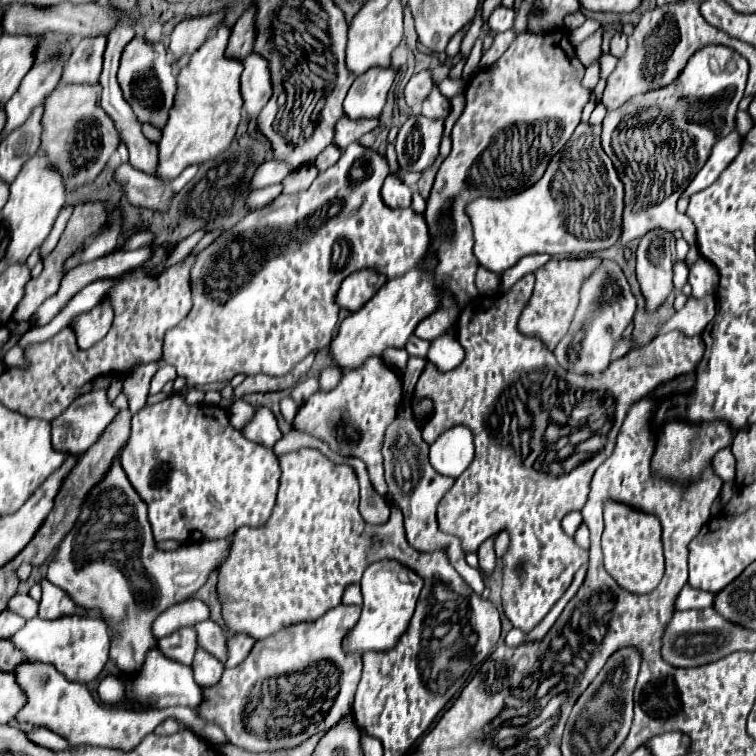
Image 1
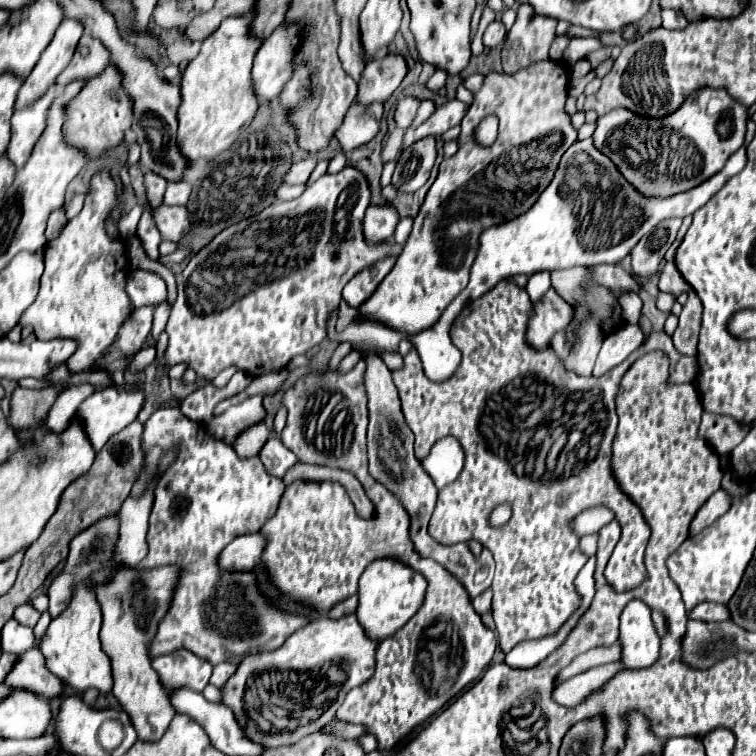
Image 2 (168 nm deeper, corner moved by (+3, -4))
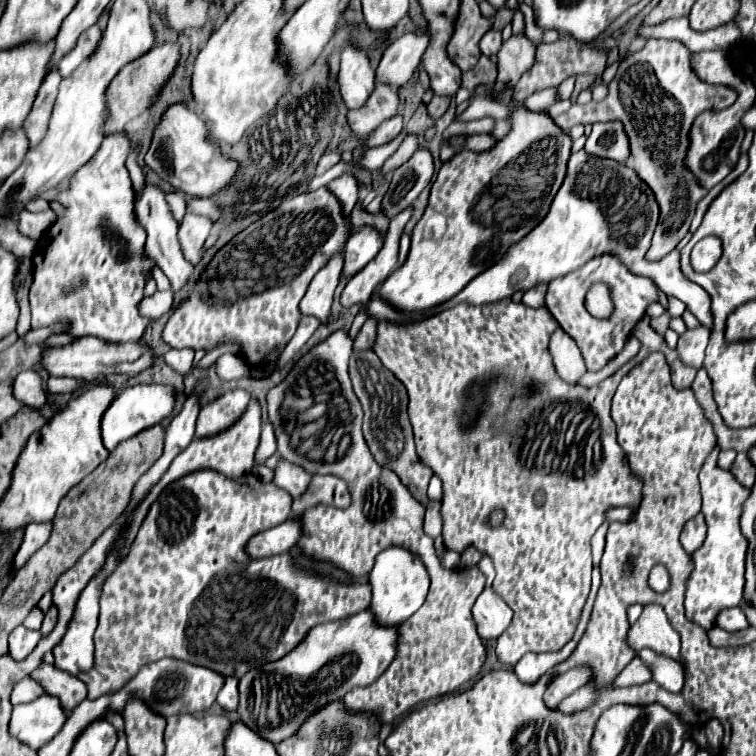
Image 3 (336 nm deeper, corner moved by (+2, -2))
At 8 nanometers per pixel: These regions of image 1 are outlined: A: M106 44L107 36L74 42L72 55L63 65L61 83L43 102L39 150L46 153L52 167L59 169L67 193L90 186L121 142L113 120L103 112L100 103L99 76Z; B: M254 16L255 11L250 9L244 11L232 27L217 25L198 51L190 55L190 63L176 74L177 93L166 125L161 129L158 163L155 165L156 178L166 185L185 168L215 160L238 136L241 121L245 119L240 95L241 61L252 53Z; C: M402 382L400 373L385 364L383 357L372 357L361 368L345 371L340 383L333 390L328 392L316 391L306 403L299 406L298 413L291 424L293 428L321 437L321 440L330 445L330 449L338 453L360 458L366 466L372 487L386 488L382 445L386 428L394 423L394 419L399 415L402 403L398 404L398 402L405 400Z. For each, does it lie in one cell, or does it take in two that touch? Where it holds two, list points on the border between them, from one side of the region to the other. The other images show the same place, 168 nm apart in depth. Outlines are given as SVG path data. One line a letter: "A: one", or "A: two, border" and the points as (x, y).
A: two, border (61, 83), (80, 83), (98, 84)
B: two, border (231, 27), (224, 54), (227, 57), (240, 61)
C: one

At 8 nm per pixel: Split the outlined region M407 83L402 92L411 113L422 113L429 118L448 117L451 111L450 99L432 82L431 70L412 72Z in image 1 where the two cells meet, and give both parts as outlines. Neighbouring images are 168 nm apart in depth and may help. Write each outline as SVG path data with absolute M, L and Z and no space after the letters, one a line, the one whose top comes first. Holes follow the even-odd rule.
M429 69L412 72L407 83L402 91L403 97L406 99L405 102L411 109L411 113L418 115L418 113L421 113L424 100L430 95L430 91L435 85L432 82L432 72Z
M434 85L421 106L421 113L429 118L445 119L451 111L450 107L450 99L440 92L438 85Z

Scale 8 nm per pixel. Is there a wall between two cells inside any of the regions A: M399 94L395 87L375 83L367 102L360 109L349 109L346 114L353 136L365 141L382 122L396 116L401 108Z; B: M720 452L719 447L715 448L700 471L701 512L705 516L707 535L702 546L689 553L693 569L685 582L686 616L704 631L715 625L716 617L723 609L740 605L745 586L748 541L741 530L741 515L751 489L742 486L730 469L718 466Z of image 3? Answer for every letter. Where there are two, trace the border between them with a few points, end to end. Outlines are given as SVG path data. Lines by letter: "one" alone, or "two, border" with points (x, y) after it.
A: one
B: one

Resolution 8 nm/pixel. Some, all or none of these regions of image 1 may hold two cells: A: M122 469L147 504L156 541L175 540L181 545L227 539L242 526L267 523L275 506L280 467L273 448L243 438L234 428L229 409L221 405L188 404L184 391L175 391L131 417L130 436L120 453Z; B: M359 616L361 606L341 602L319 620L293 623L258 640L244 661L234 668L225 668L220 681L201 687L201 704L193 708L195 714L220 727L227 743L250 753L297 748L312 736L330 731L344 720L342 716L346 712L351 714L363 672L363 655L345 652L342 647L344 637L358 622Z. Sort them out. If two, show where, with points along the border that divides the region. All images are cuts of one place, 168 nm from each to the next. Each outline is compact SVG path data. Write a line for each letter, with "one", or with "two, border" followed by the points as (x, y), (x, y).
A: one
B: one

